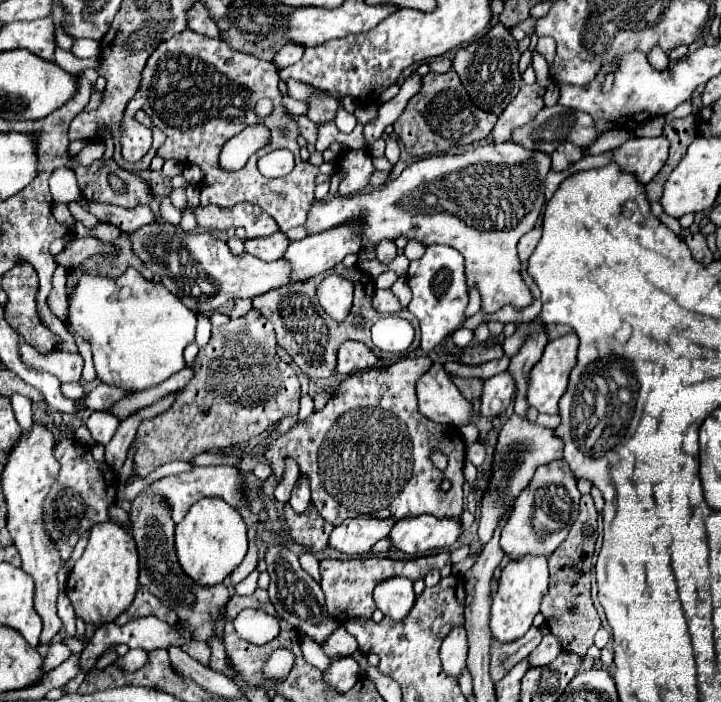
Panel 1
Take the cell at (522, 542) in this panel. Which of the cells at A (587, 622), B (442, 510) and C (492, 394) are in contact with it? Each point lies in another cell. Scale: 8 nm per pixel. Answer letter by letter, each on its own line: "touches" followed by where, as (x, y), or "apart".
A: touches (569, 528)
B: apart
C: apart

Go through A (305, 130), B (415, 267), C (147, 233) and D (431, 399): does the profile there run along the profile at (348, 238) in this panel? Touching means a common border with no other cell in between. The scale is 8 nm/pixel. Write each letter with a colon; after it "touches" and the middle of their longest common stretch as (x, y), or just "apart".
A: apart
B: apart
C: touches (290, 269)
D: apart

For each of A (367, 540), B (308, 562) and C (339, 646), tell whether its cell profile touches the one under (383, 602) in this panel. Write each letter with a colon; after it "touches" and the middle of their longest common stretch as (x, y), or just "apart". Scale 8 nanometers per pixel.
A: apart
B: apart
C: apart

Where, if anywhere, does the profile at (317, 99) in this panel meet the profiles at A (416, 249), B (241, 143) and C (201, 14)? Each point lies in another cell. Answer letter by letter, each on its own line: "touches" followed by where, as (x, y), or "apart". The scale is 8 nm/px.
A: apart
B: apart
C: apart

